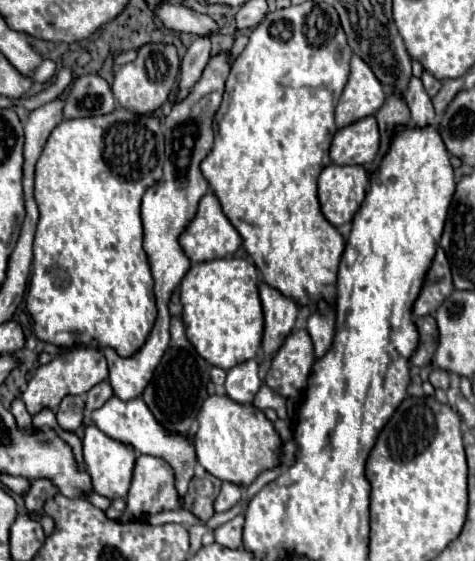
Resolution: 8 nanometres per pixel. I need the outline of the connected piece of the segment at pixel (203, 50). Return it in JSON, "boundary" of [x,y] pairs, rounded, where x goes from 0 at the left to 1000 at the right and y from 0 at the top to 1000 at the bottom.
{"boundary":[[[419,64],[398,86],[394,96],[385,100],[381,111],[381,135],[377,135],[377,164],[373,164],[373,182],[377,175],[389,175],[402,164],[402,153],[419,146],[440,103],[444,103],[444,71],[440,64]]]}

